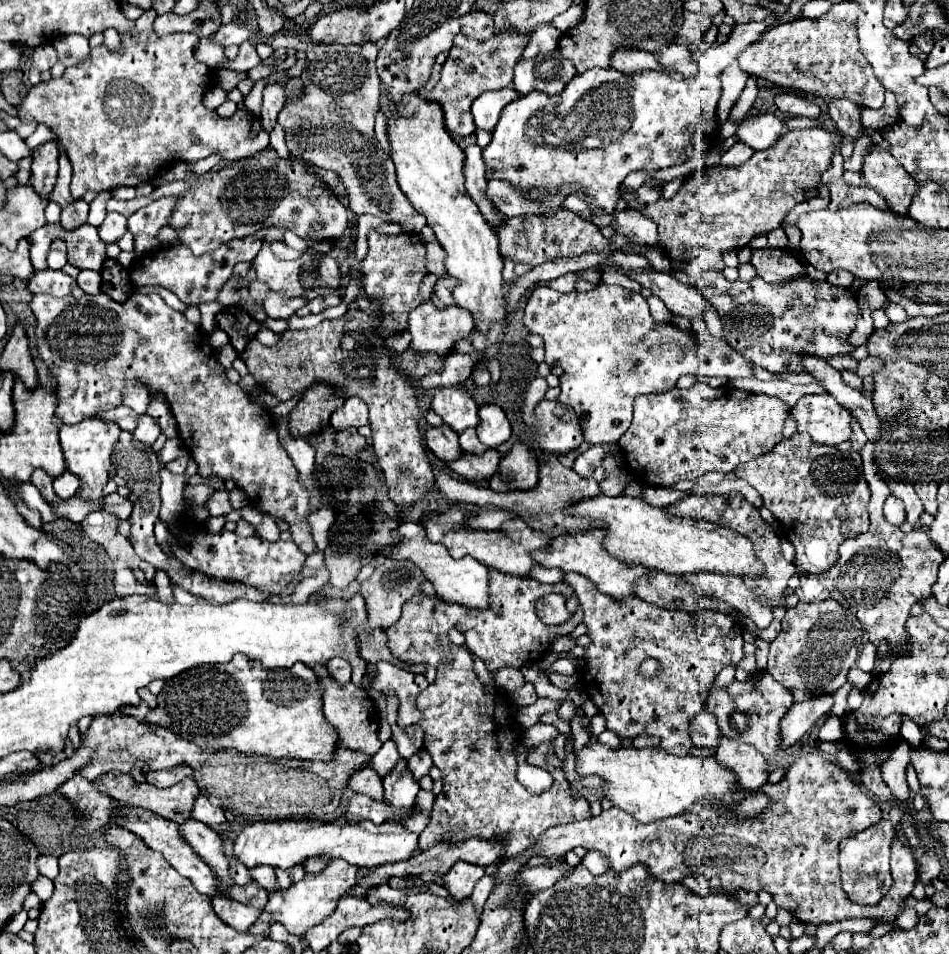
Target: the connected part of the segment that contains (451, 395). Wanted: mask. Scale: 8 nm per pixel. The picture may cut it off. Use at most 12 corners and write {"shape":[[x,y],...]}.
{"shape":[[439,387],[431,409],[457,433],[479,423],[461,387]]}

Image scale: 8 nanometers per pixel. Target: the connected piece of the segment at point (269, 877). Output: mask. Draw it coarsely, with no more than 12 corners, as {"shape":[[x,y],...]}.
{"shape":[[273,867],[249,871],[269,895],[275,893]]}

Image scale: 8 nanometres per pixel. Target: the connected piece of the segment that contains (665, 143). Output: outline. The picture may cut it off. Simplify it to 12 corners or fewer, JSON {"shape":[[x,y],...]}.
{"shape":[[737,23],[697,79],[593,69],[509,103],[485,177],[529,197],[583,181],[615,211],[631,171],[717,129]]}

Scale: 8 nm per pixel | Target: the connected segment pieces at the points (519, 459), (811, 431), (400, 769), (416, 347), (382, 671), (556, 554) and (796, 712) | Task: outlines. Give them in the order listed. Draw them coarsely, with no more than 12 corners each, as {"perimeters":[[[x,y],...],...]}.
{"perimeters":[[[515,443],[489,481],[495,493],[531,491],[539,483],[535,453]],[[805,395],[791,409],[815,445],[851,437],[851,413],[831,395]],[[401,759],[385,779],[383,801],[403,813],[389,823],[411,817],[419,783]],[[423,303],[409,313],[411,349],[445,357],[473,331],[469,311]],[[387,661],[367,663],[381,693],[393,691],[403,705],[401,727],[417,721],[413,699],[429,685],[423,675]],[[605,529],[561,535],[533,559],[623,601],[649,571],[603,549]],[[833,695],[795,703],[781,725],[785,747],[827,715]]]}

